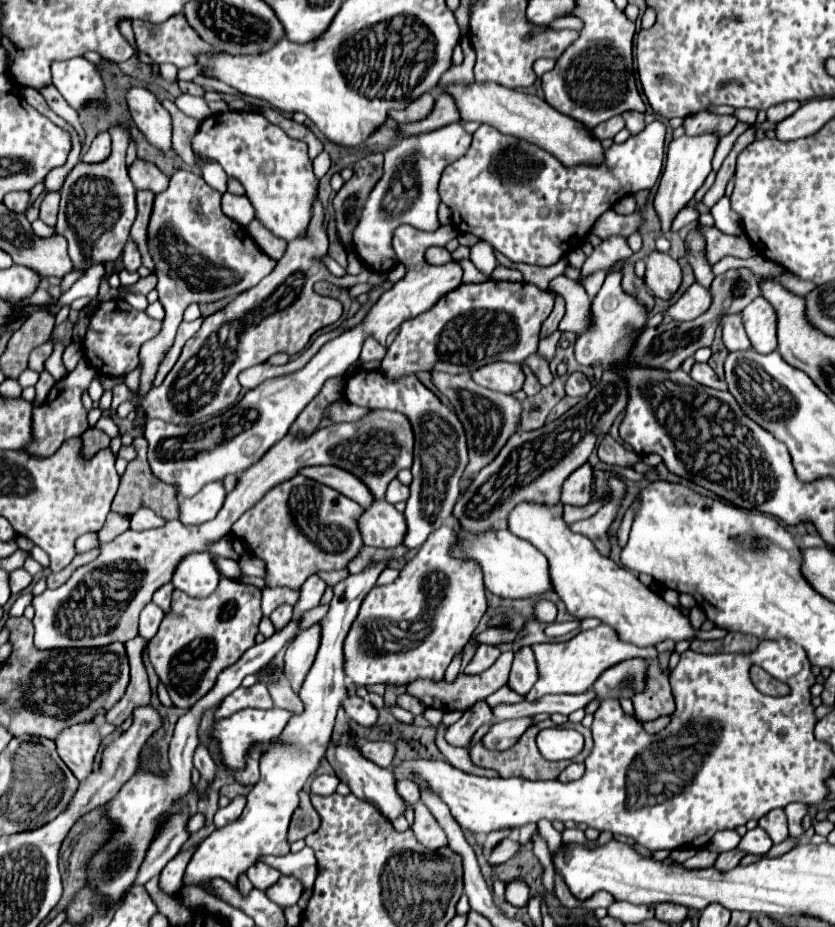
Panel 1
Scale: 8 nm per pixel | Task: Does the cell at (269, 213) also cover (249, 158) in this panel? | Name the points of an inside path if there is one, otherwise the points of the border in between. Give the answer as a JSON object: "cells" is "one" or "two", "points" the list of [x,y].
{"cells":"one","points":[[255,184]]}

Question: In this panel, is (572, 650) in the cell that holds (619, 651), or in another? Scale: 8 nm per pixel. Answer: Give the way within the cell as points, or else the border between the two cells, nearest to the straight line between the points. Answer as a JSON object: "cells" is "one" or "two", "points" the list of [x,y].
{"cells":"one","points":[[594,653]]}

